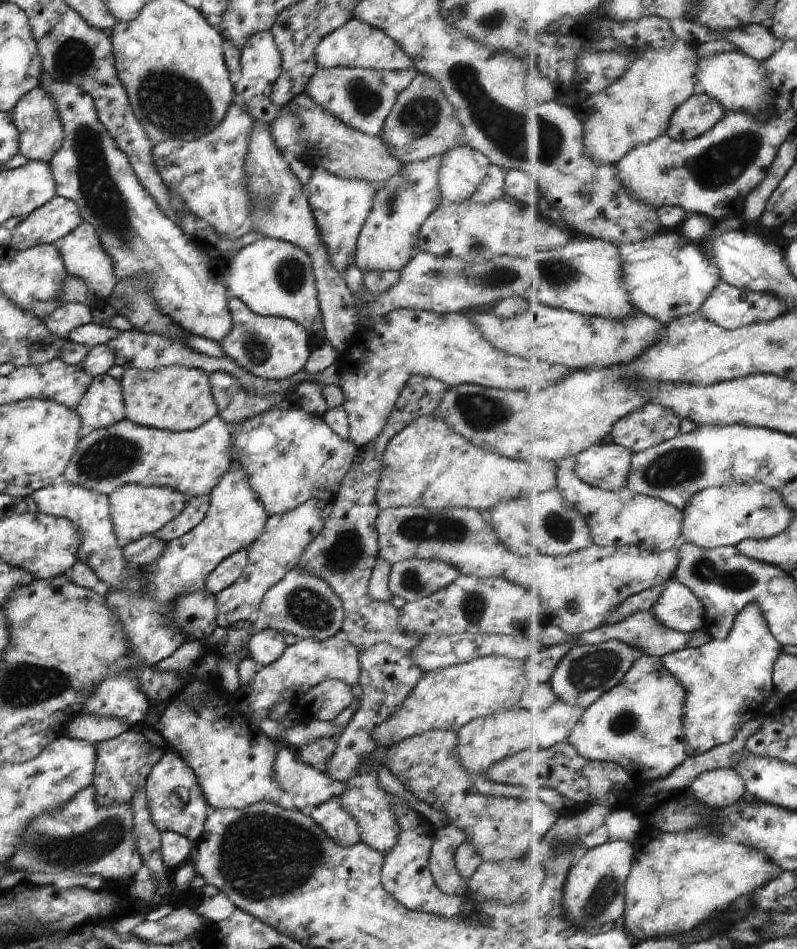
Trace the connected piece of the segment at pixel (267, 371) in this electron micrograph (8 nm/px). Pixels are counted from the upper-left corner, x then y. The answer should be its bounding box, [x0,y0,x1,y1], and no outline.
[218,290,311,381]

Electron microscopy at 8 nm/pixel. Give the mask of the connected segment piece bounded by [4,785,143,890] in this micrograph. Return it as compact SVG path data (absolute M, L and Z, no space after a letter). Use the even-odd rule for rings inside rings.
M92 785L80 790L60 810L36 816L22 834L22 842L16 846L14 856L4 864L24 877L27 874L58 874L61 870L90 876L98 874L102 880L118 884L119 890L134 880L142 865L134 836L131 805L98 806Z

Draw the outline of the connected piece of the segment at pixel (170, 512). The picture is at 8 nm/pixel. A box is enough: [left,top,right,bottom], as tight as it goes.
[108,484,187,547]

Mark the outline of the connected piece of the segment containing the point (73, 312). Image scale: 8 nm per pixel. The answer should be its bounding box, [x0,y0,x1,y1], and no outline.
[41,302,92,339]

